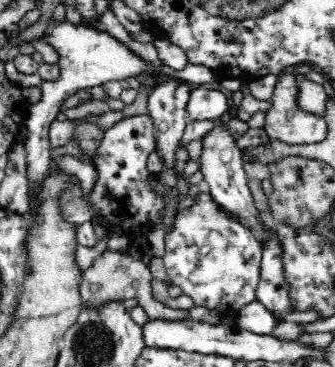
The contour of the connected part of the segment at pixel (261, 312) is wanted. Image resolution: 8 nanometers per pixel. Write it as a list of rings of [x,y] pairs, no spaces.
[[[258,300],[252,301],[248,306],[241,307],[234,318],[234,325],[245,328],[259,335],[269,335],[279,323],[279,319]]]

